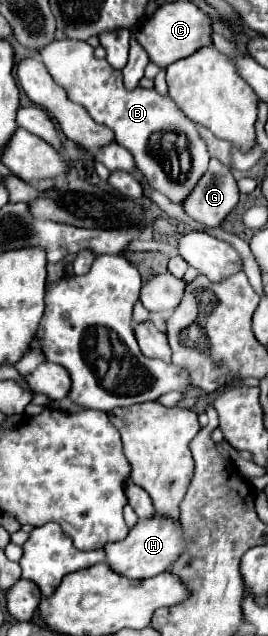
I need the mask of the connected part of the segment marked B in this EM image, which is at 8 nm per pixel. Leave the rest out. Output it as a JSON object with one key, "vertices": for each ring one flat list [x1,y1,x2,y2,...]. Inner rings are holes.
{"vertices":[[65,39,65,41,53,41,45,51,39,51,41,61,47,65,53,79,67,91,67,97,87,109,87,113,93,117,93,121,107,125,115,133,115,141,131,151,135,157,135,165,141,169,149,185,161,193,165,193,171,201,181,203,185,195,197,185,197,179,207,171,209,153,205,141,197,133,197,123,193,123,171,97,159,95,155,89,143,89,135,87,133,91,125,89,121,71,113,69,105,59,97,59,93,55,93,47,85,41],[157,131,175,131,187,135,189,141,189,153,191,153,191,171,183,181,171,179,158,158,151,156,149,150,149,137]]}

